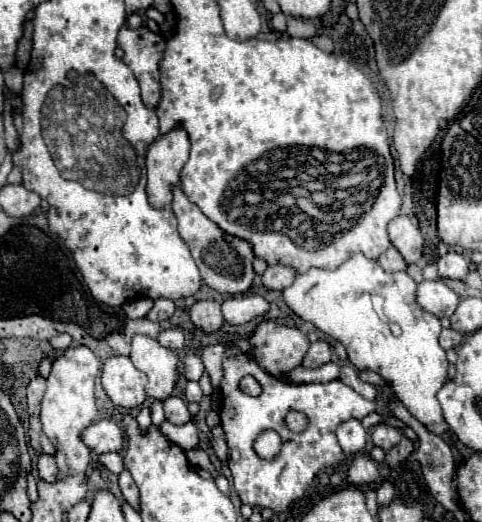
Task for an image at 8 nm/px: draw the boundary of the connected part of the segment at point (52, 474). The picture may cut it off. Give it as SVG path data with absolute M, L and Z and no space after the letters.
M39 455L39 461L37 461L37 471L39 471L39 477L47 483L53 483L57 479L57 465L55 465L55 457L53 455Z

